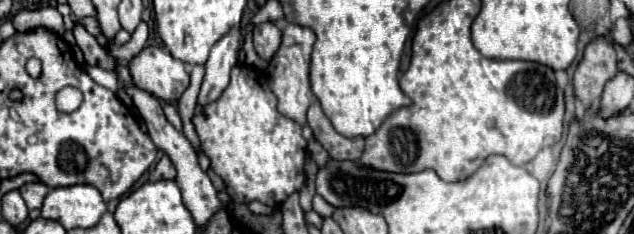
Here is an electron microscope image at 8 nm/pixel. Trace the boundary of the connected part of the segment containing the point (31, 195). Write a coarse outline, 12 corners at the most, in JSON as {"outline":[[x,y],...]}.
{"outline":[[42,182],[18,188],[28,210],[42,208],[50,188]]}

